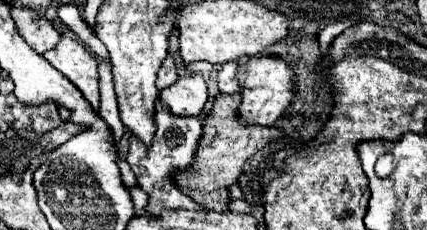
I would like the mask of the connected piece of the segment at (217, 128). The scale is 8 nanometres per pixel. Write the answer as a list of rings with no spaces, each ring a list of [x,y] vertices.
[[[241,93],[219,95],[215,99],[211,113],[205,117],[205,125],[203,125],[205,133],[199,145],[199,157],[195,161],[195,169],[191,169],[191,173],[179,173],[179,177],[175,177],[179,185],[183,185],[187,193],[191,193],[191,197],[195,197],[197,201],[203,201],[203,205],[219,213],[229,211],[229,201],[231,201],[229,187],[235,185],[243,175],[245,163],[265,145],[285,139],[285,133],[277,127],[241,123],[239,105],[241,105]]]

